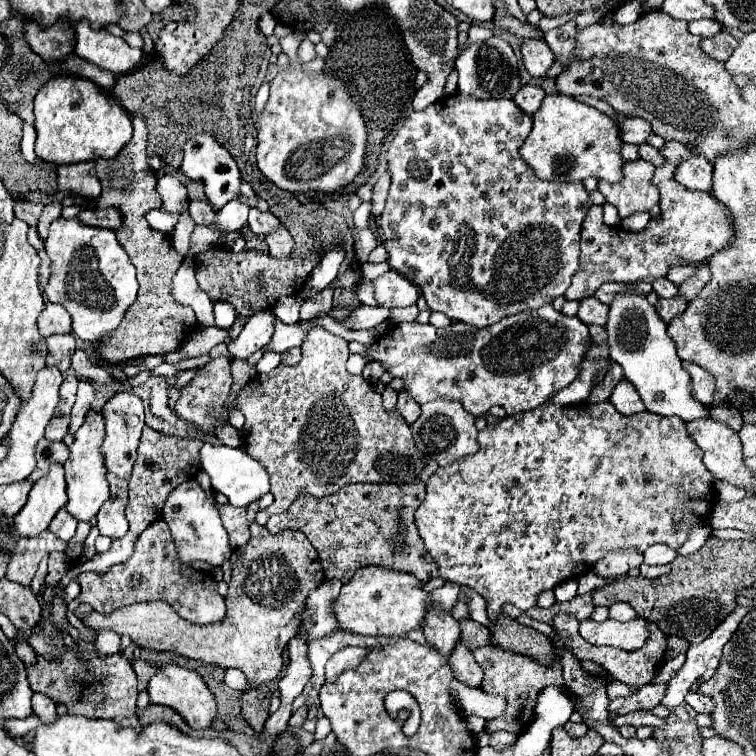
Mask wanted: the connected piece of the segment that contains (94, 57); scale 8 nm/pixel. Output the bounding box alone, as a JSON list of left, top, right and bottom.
[76,20,144,76]

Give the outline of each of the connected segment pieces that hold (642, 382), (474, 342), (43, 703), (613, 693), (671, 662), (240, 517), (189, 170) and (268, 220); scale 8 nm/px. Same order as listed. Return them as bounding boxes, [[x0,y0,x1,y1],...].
[[606,290,708,422],[368,304,590,416],[32,692,56,722],[608,680,634,700],[652,654,686,684],[220,504,250,548],[180,134,240,210],[248,208,278,234]]

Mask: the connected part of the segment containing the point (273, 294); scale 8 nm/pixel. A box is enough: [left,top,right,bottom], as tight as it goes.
[196,246,320,316]

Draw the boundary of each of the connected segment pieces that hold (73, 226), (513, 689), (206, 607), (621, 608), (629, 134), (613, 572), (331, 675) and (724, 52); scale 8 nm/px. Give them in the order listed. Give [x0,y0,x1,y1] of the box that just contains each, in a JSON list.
[[46,218,138,342],[474,644,562,734],[68,520,226,624],[610,602,636,622],[618,118,652,146],[592,548,642,578],[326,648,368,682],[700,30,738,62]]

